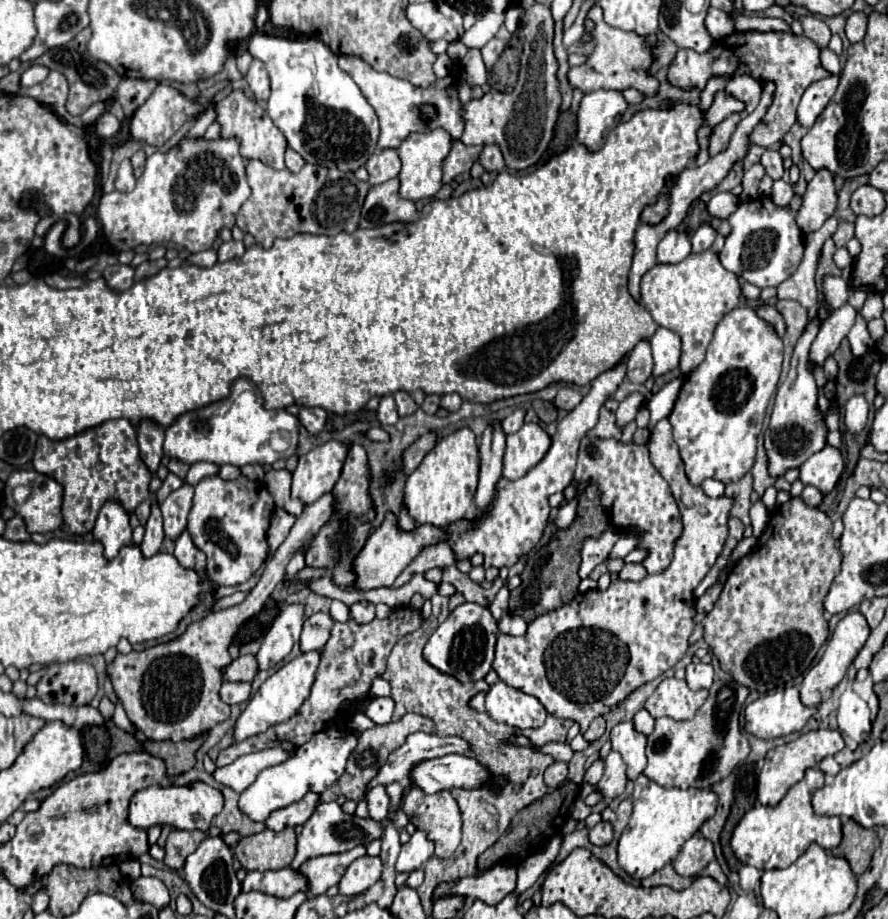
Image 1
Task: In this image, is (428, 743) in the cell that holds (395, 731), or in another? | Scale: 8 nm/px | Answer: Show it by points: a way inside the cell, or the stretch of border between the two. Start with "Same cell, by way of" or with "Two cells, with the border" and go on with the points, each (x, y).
Two cells, with the border (367, 791), (367, 785), (376, 777), (379, 769), (387, 762), (388, 756), (394, 750), (400, 748), (410, 734), (419, 731), (435, 733)

